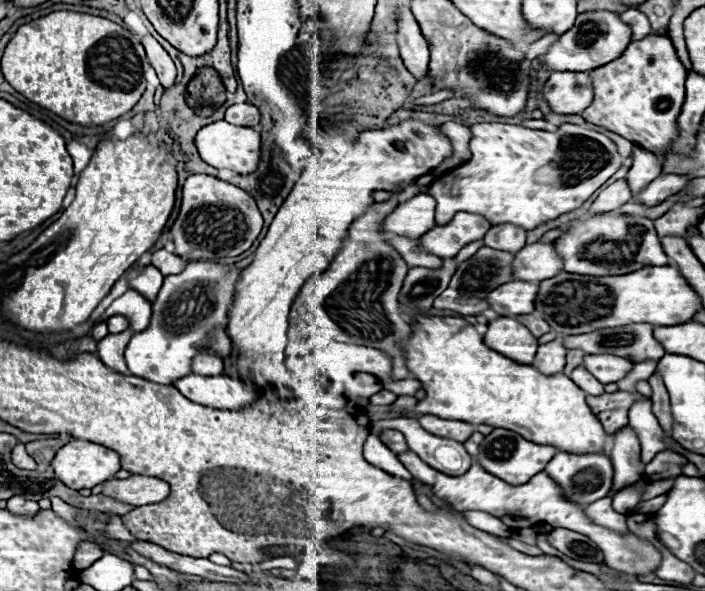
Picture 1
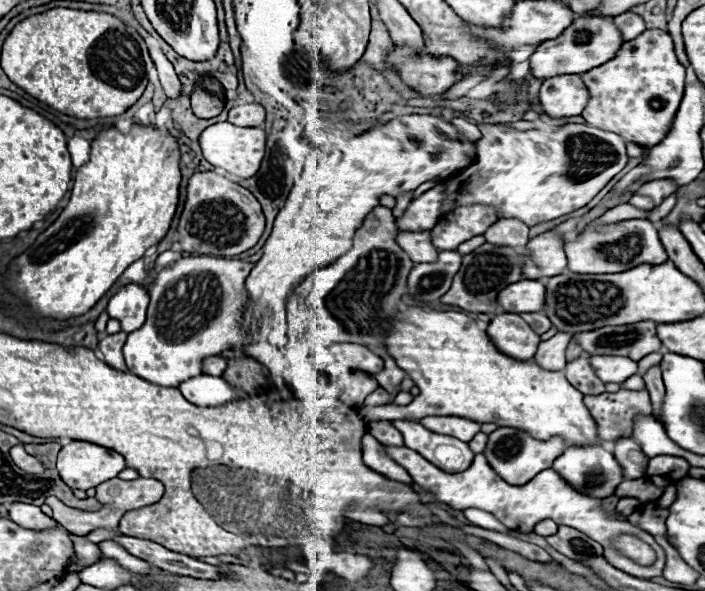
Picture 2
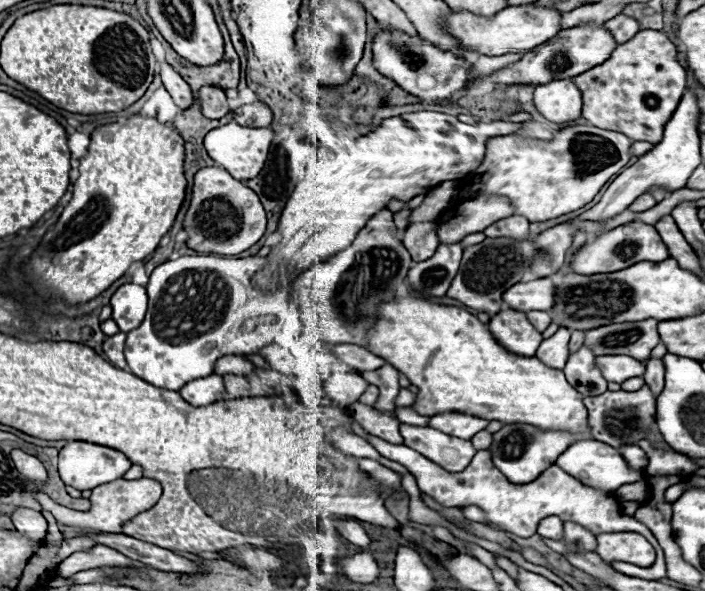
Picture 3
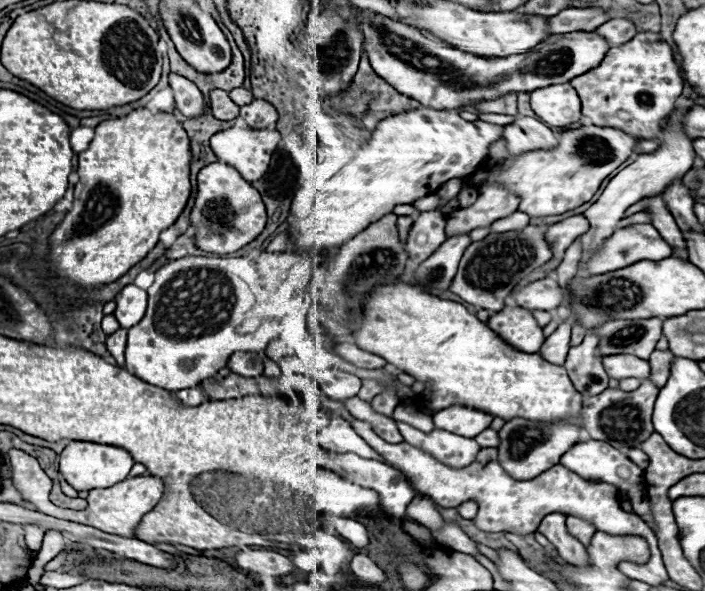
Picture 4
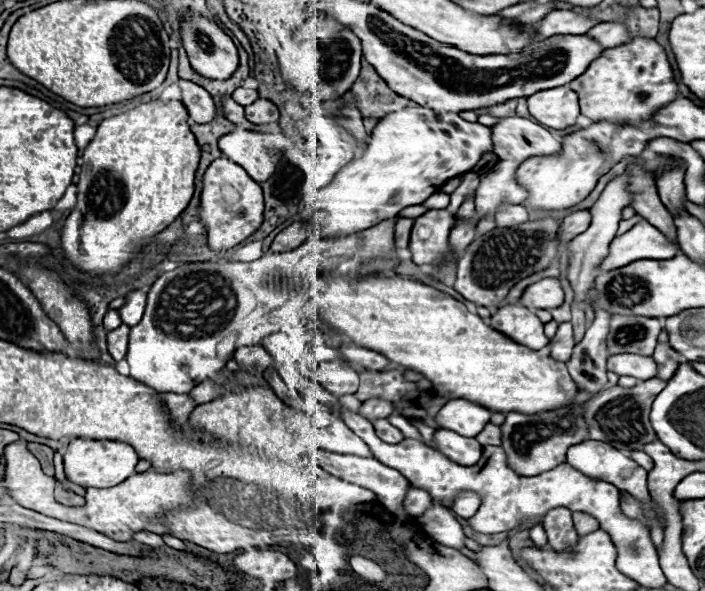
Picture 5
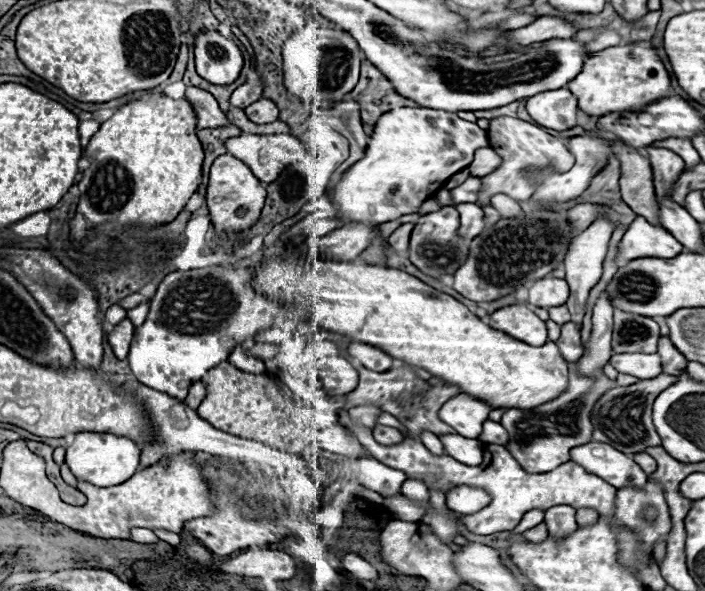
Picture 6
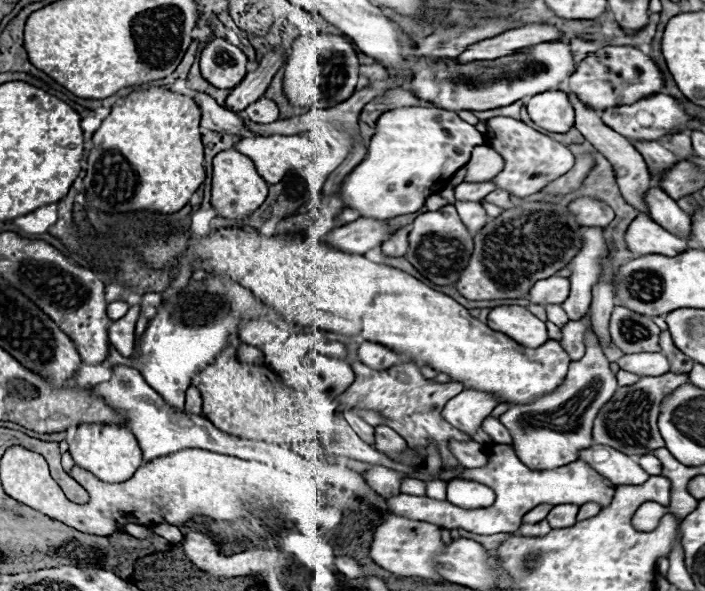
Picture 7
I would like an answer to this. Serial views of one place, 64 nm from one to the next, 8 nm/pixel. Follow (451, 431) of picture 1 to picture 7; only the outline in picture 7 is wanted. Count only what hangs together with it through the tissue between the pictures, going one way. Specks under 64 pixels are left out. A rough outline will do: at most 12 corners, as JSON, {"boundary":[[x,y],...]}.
{"boundary":[[464,390],[442,416],[464,434],[478,432],[498,400]]}

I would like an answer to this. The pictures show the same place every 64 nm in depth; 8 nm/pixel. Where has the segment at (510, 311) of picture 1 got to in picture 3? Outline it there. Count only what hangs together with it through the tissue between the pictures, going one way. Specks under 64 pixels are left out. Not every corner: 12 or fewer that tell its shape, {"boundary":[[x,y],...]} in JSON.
{"boundary":[[550,278],[518,282],[504,294],[512,310],[550,310]]}

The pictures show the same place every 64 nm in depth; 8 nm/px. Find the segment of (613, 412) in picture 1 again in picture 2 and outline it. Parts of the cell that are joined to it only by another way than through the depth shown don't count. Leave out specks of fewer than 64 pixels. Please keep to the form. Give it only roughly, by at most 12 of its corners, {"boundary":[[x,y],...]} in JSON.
{"boundary":[[646,390],[604,392],[584,402],[600,440],[632,436],[636,414],[652,414]]}

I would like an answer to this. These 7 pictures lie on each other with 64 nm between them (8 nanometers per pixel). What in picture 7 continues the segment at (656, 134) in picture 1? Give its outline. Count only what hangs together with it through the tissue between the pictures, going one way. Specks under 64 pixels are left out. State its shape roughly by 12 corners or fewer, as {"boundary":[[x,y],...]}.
{"boundary":[[640,48],[590,52],[568,88],[590,110],[626,106],[664,88]]}

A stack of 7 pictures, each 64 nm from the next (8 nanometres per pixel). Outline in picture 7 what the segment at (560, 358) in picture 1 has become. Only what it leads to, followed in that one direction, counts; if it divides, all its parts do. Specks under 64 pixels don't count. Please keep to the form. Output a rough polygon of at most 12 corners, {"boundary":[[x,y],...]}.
{"boundary":[[588,318],[570,320],[562,328],[560,344],[570,360],[584,356]]}

